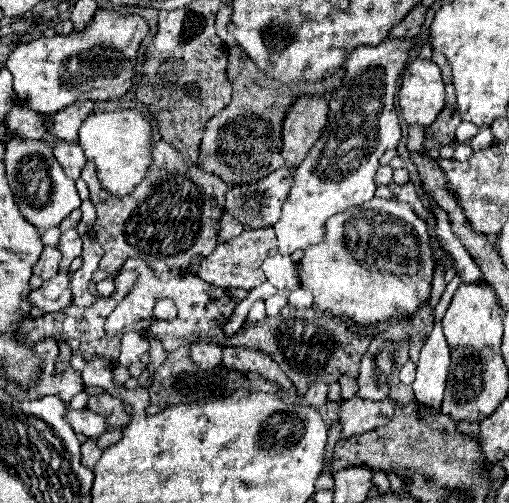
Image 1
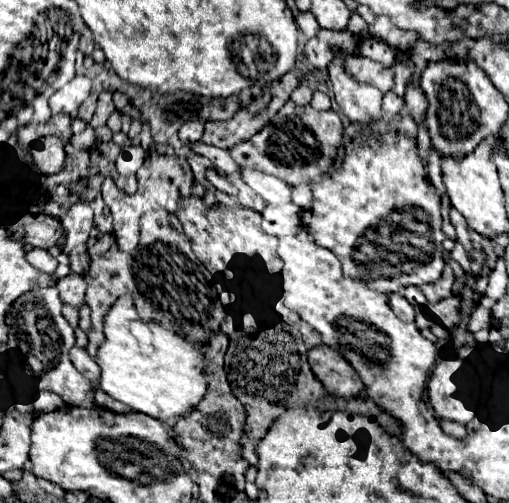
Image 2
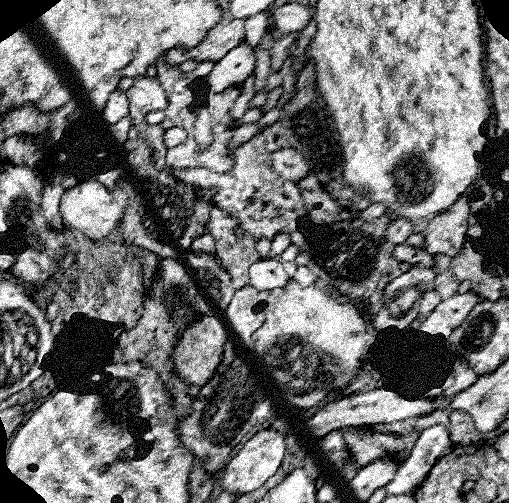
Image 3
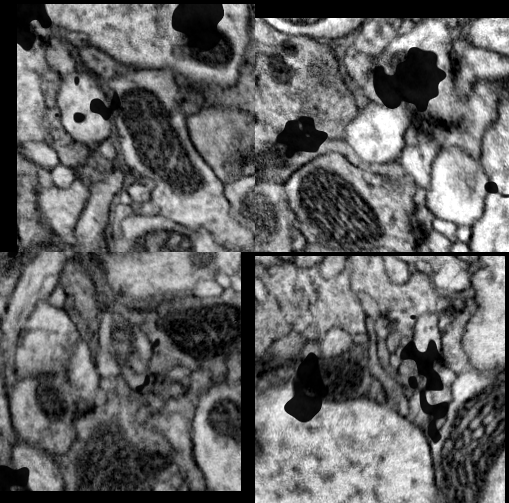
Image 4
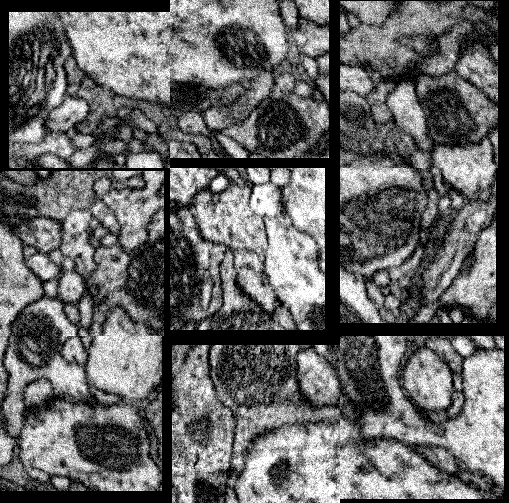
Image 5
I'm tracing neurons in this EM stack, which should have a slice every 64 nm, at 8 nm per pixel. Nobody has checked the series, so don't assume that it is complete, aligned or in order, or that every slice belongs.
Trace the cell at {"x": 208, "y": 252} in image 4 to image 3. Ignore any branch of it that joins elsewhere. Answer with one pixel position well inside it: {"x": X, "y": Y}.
{"x": 310, "y": 348}

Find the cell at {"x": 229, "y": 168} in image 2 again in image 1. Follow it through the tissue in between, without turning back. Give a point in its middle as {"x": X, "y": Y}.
{"x": 257, "y": 313}

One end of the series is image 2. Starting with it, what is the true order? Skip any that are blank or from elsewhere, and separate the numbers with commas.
2, 5, 1, 3, 4

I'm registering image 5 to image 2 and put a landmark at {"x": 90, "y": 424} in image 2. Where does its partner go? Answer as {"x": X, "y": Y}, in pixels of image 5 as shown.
{"x": 77, "y": 414}

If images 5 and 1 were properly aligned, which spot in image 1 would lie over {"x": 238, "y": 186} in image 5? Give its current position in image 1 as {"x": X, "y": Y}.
{"x": 252, "y": 290}

